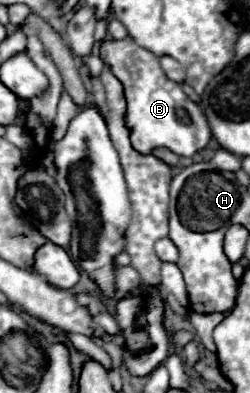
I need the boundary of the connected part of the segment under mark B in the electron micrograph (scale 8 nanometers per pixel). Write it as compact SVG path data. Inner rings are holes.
M126 37L122 41L102 41L100 57L124 85L128 103L126 119L128 127L132 127L132 145L140 153L150 153L154 147L166 147L176 155L192 157L194 153L206 149L212 139L206 115L204 119L190 117L188 105L192 105L192 101L176 81L170 81L162 73L158 57L154 53L134 43L132 37Z

